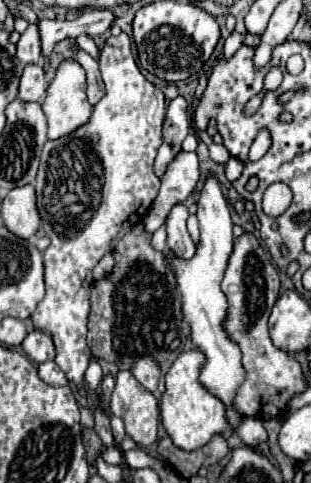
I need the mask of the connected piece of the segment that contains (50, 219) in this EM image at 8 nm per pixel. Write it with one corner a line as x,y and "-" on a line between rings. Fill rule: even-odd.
120,32
118,36
108,36
104,48
100,50
100,72
102,72
102,80
106,84
106,96
94,106
94,112
90,116
90,120
86,124
82,124
80,128
76,128
72,134
68,136
62,136
58,140
48,140
44,144
44,150
42,150
42,156
40,156
40,168
38,168
38,174
36,174
36,200
38,200
38,212
40,212
40,218
42,218
42,228
44,232
48,234
50,238
50,246
44,250
44,268
46,268
46,296
44,300
36,306
34,314
32,314
32,322
34,322
34,328
38,330
48,330
52,334
52,340
54,340
54,346
56,346
56,364
64,370
66,378
72,380
78,388
78,392
82,396
86,396
86,390
84,390
84,372
86,372
86,366
88,366
88,358
90,358
90,348
86,344
86,322
88,322
88,310
90,310
90,286
94,282
92,278
92,268
98,264
98,260
106,254
106,252
112,252
112,240
118,236
124,220
130,220
130,218
142,218
150,204
154,202
154,198
158,196
158,188
160,188
160,180
156,178
154,170
152,170
152,162
156,158
156,150
158,146
162,144
162,124
164,124
164,114
166,114
166,100
164,100
164,94
160,88
156,88
154,84
150,84
142,72
138,70
136,66
136,60
134,60
134,54
132,54
132,42
128,38
126,32

